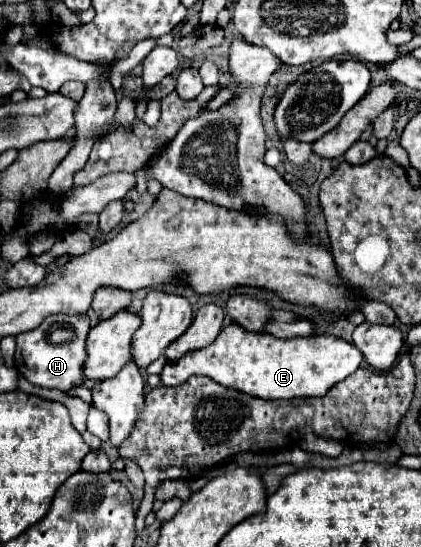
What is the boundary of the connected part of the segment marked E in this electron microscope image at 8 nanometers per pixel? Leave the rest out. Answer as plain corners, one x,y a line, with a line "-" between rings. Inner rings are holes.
240,324
222,328
218,338
200,350
184,354
176,362
166,362
162,368
162,384
178,386
190,376
208,376
218,384
252,394
266,400
292,400
306,396
324,396
334,384
352,376
364,362
358,348
334,336
308,336
308,338
276,338
266,332
246,332

